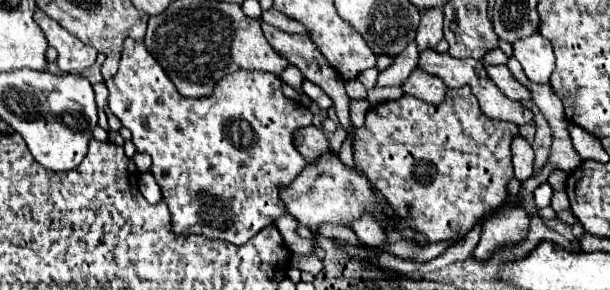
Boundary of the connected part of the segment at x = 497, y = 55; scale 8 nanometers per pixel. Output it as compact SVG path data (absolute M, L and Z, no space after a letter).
M494 48L494 50L490 50L490 52L486 52L486 54L484 54L482 62L490 64L490 66L496 66L496 64L506 64L506 54L504 54L500 48Z

